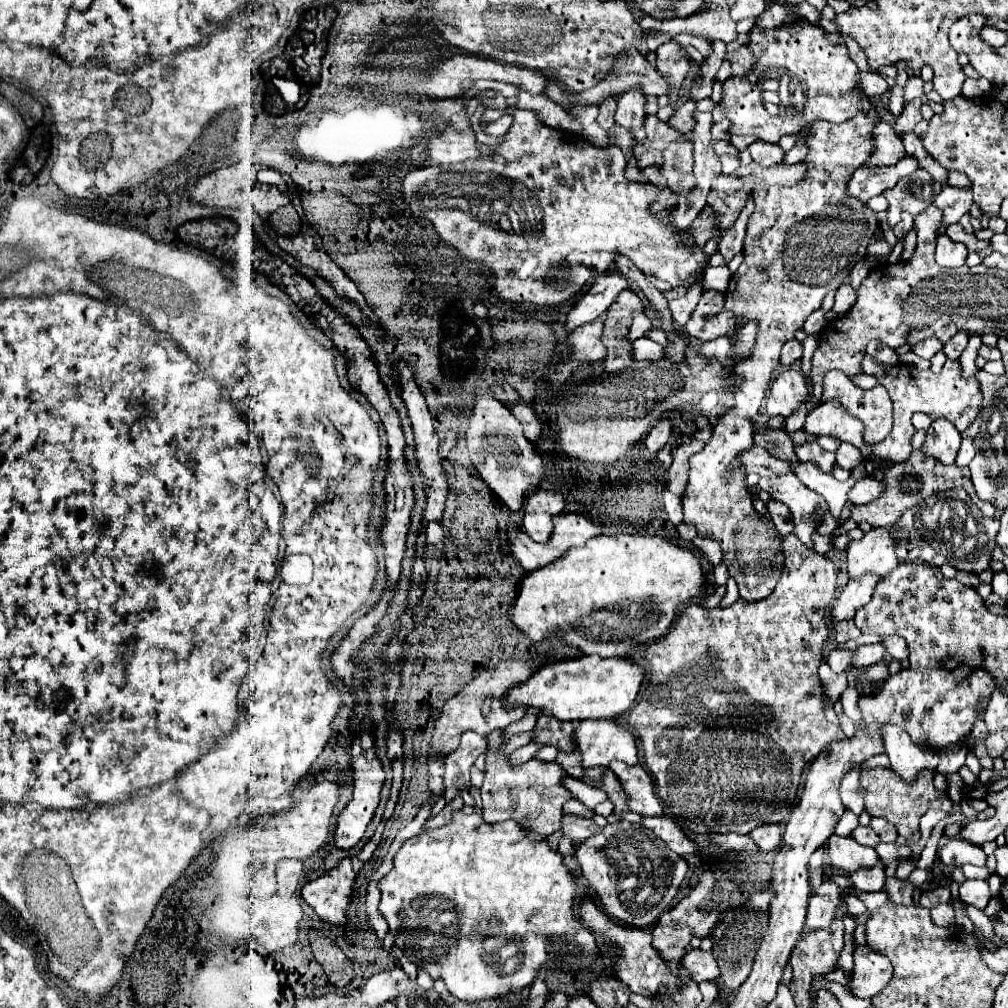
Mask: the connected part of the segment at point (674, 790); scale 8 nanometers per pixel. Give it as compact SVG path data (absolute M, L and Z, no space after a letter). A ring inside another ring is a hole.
M795 534L785 536L783 538L783 552L785 552L785 566L781 572L781 578L777 582L777 588L773 590L773 594L767 600L757 600L755 604L743 604L742 600L738 600L733 604L735 608L701 608L695 604L689 604L687 608L675 620L673 626L669 630L667 636L663 636L661 640L652 642L645 650L645 658L651 666L651 676L649 676L649 688L651 694L647 694L647 698L641 698L641 704L635 706L629 714L629 728L637 734L637 738L641 740L641 748L643 748L643 758L645 758L645 766L651 768L651 774L655 778L657 784L657 794L663 800L669 816L673 818L673 822L677 822L681 826L683 832L687 832L689 838L697 836L697 834L727 834L727 832L739 832L739 834L749 834L753 828L761 826L761 824L771 824L771 822L783 822L785 816L791 812L793 808L793 794L799 788L799 780L803 774L803 768L831 742L831 740L839 740L843 738L843 732L839 734L839 730L835 730L825 714L823 714L823 698L821 698L821 690L819 690L819 678L817 678L817 668L823 660L823 644L829 638L827 632L827 618L825 618L825 610L831 606L831 600L835 596L835 566L829 558L817 554L815 550L807 548ZM755 786L755 794L759 796L759 806L751 806L747 804L743 798L747 794L747 788ZM733 796L741 796L741 802L735 802Z

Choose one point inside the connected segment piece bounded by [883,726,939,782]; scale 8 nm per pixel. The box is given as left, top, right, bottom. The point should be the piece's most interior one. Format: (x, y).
(907, 760)

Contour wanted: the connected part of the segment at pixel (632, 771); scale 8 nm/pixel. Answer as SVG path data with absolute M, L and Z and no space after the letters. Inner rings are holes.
M613 760L609 768L619 778L623 792L627 794L627 806L631 812L641 816L659 816L663 814L661 802L655 794L655 784L651 774L643 766L627 766L619 760Z

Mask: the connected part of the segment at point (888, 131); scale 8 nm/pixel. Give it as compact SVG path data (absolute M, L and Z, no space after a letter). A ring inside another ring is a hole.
M875 124L875 152L871 152L871 160L867 160L867 168L875 166L891 166L897 164L905 156L899 136L893 132L889 124Z

